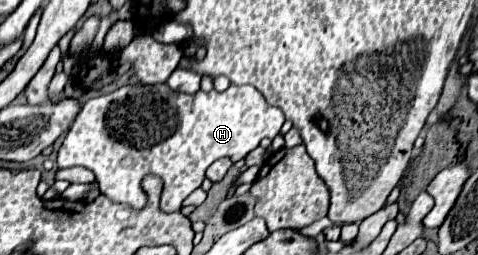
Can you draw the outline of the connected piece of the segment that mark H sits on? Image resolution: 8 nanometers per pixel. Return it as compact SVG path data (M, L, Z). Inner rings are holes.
M123 86L115 92L97 94L91 98L75 118L67 138L63 140L57 164L59 168L83 166L89 168L99 184L101 194L115 202L125 202L131 208L141 210L145 204L141 192L141 180L147 174L161 176L165 182L161 194L161 210L177 212L181 210L181 202L203 184L205 170L219 158L231 158L231 162L243 160L251 150L259 146L263 138L275 138L285 122L285 116L279 108L265 102L263 94L257 92L255 86L229 86L225 92L211 90L209 94L199 90L197 94L181 94L171 92L169 96L161 96L157 90L149 86Z

